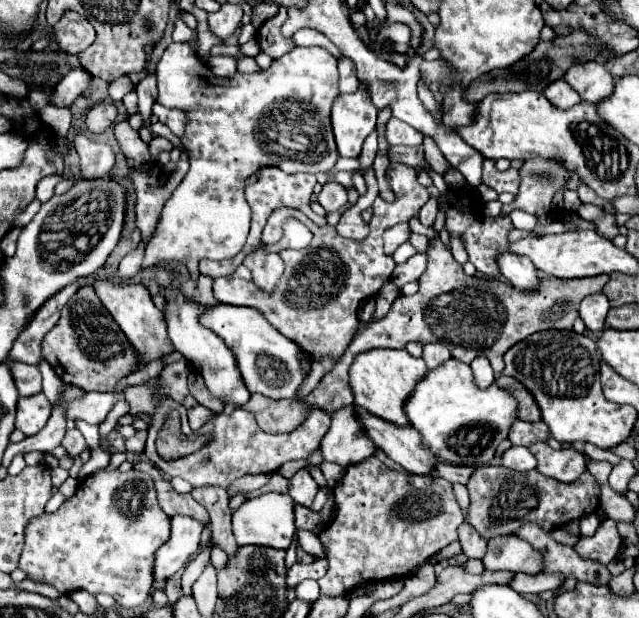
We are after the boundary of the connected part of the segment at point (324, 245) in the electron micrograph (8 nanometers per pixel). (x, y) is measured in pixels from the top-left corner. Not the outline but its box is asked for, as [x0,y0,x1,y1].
[213,163,429,361]

